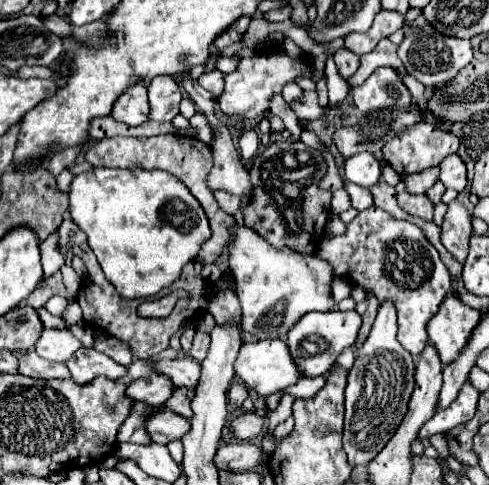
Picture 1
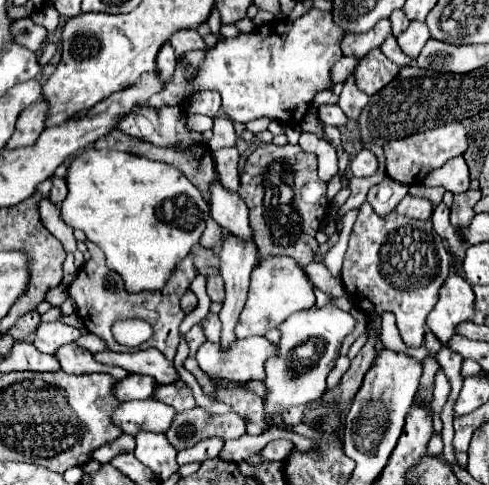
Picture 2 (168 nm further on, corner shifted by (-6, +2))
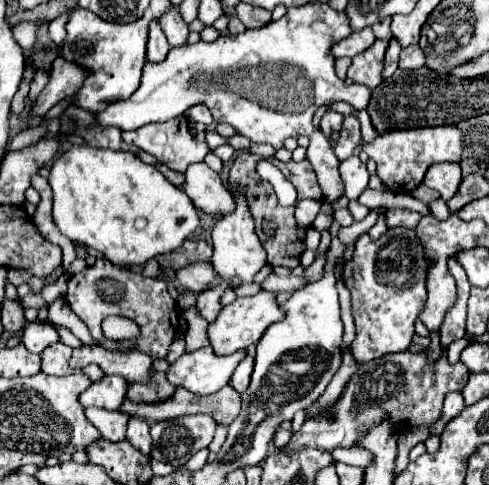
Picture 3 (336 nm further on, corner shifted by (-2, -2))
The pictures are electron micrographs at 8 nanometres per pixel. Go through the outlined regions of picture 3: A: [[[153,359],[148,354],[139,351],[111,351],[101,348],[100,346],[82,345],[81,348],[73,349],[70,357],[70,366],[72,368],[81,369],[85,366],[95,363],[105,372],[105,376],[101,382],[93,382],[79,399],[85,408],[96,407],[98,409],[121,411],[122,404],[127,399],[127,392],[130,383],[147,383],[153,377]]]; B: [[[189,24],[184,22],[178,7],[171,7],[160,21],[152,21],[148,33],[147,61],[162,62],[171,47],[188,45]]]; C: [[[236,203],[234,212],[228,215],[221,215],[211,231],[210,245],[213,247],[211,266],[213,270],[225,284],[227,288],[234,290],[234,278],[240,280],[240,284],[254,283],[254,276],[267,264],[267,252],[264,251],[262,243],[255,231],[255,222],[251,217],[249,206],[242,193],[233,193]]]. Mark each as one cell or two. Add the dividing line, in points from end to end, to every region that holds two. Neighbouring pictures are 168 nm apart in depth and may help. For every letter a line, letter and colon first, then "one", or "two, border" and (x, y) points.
A: two, border (105, 375), (118, 374), (129, 383)
B: two, border (159, 21), (161, 32), (170, 47)
C: one

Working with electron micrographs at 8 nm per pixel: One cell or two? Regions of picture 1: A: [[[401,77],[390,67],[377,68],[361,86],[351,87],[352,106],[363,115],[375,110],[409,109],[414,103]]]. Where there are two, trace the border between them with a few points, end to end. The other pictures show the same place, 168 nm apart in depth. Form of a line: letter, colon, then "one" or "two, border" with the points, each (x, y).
A: one

